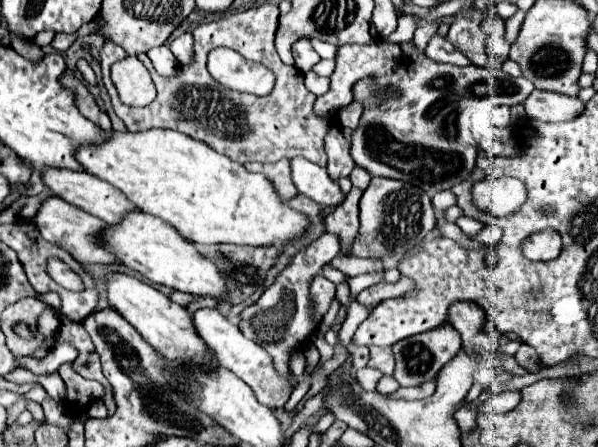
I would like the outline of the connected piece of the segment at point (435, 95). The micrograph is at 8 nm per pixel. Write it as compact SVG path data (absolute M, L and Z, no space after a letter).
M370 43L366 47L362 45L340 45L336 53L336 69L330 75L330 89L322 97L316 99L314 111L316 115L324 115L328 111L336 111L352 103L352 85L358 79L364 79L368 75L378 77L378 93L384 87L394 87L400 91L398 99L390 99L388 103L376 105L376 97L370 97L364 101L364 113L362 121L358 125L358 131L352 135L352 149L350 155L354 163L362 169L366 169L374 177L388 177L398 179L410 185L420 187L430 197L434 193L452 189L454 185L468 181L478 157L478 145L468 129L470 115L476 109L494 109L498 105L518 105L524 103L524 99L534 91L534 83L530 83L526 77L510 77L502 69L488 69L488 67L456 67L456 65L442 65L430 61L426 55L416 53L414 43Z

